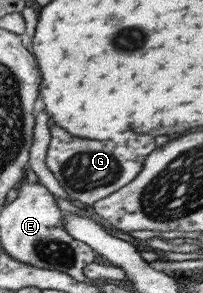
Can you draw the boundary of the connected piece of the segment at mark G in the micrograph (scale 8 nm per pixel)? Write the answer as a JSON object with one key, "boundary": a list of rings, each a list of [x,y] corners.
{"boundary":[[[53,125],[45,163],[71,200],[78,199],[91,206],[132,182],[143,169],[145,157],[153,149],[155,149],[155,139],[151,135],[139,135],[135,131],[127,131],[125,139],[119,141],[115,139],[95,141],[69,135],[65,129]]]}

